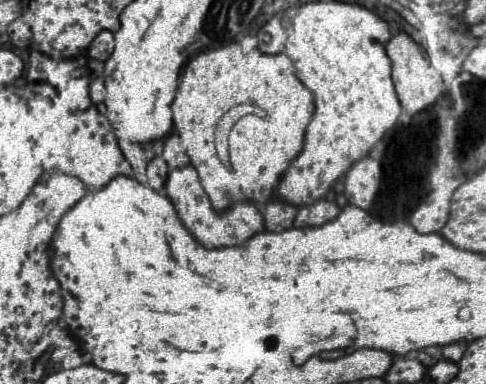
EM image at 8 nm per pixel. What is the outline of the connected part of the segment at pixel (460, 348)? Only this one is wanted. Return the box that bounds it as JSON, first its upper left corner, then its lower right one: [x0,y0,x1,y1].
[445,344,467,362]

